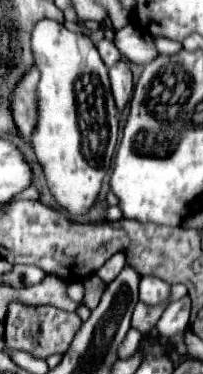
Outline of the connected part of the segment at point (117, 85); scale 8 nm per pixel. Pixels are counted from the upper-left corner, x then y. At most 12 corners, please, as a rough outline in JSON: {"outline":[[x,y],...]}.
{"outline":[[126,60],[110,68],[112,94],[124,110],[132,92],[132,72]]}

